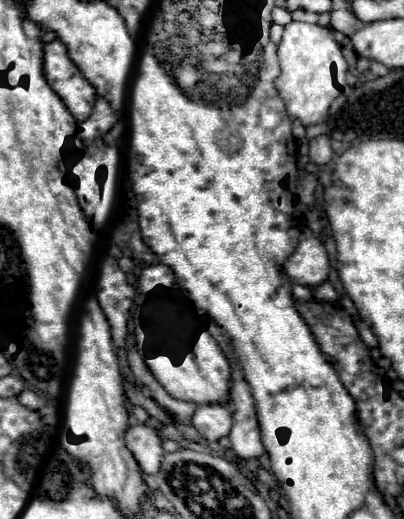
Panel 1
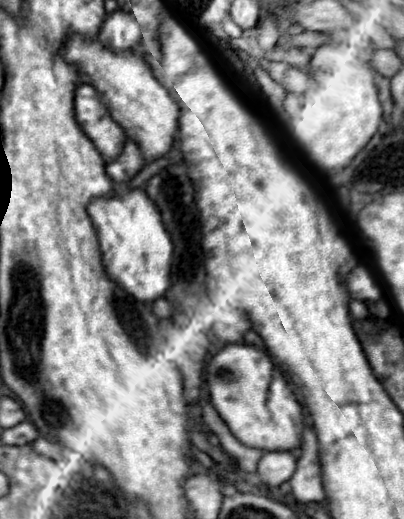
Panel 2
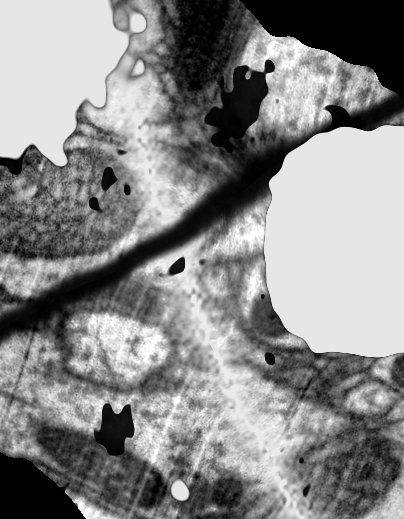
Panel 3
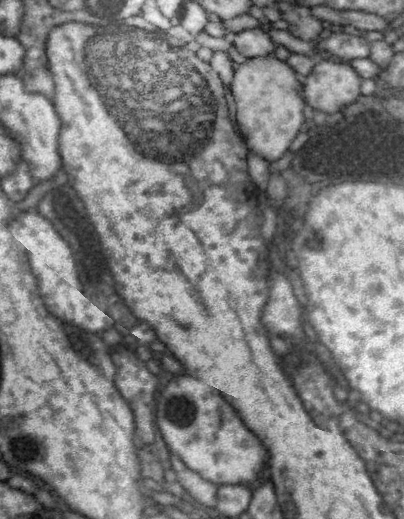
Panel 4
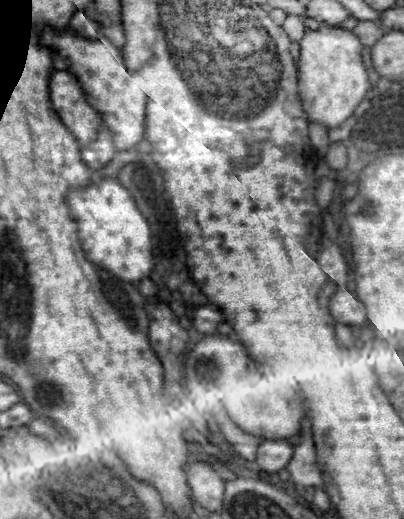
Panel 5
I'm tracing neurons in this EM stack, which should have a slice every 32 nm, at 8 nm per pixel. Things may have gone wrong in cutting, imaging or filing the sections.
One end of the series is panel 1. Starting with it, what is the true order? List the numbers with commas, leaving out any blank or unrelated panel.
1, 2, 5, 4, 3

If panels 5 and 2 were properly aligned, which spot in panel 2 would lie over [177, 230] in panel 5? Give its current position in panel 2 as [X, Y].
[201, 246]

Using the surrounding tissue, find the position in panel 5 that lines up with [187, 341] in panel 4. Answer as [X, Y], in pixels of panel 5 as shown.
[254, 325]

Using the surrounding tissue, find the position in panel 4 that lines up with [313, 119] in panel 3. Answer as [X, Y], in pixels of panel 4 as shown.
[354, 270]

